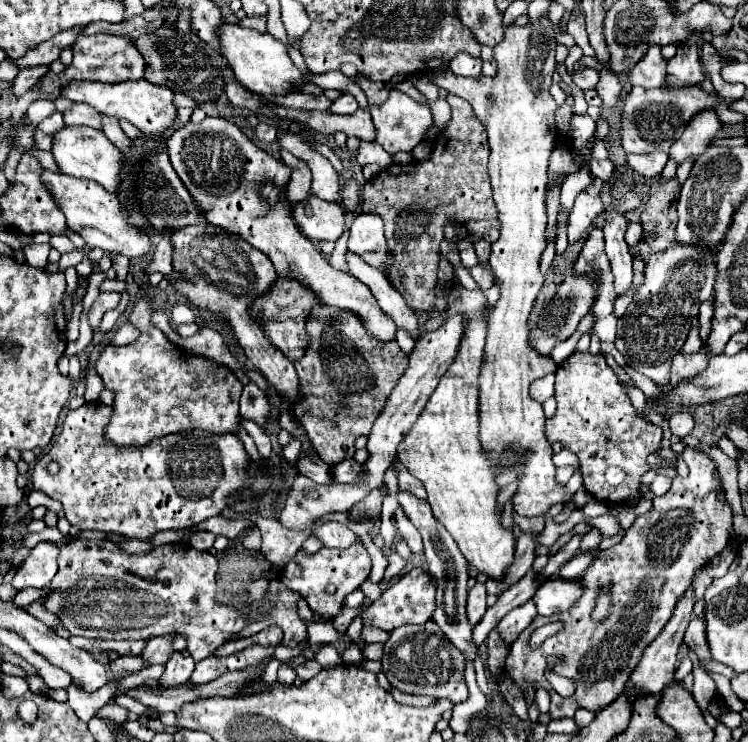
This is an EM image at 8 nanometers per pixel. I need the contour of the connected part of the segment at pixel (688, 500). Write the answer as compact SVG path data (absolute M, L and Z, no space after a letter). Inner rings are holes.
M692 447L684 449L682 459L688 465L688 475L676 475L668 493L654 497L652 509L626 529L620 543L606 551L598 551L596 559L582 577L584 597L580 597L568 613L556 613L548 619L536 617L530 627L520 633L518 641L512 643L504 667L506 675L510 675L520 687L534 683L536 687L548 689L552 695L552 719L574 717L574 711L580 707L600 711L604 705L610 705L624 691L624 685L638 665L644 649L672 617L674 605L688 589L696 569L702 569L728 545L732 511L728 503L722 505L718 501L718 471L714 461ZM602 591L610 595L610 613L604 621L590 623L590 615ZM552 621L562 621L564 631L548 637L538 649L532 649L530 633ZM554 653L562 655L564 663L552 667L552 673L574 677L578 687L574 697L560 697L546 679L546 657Z

